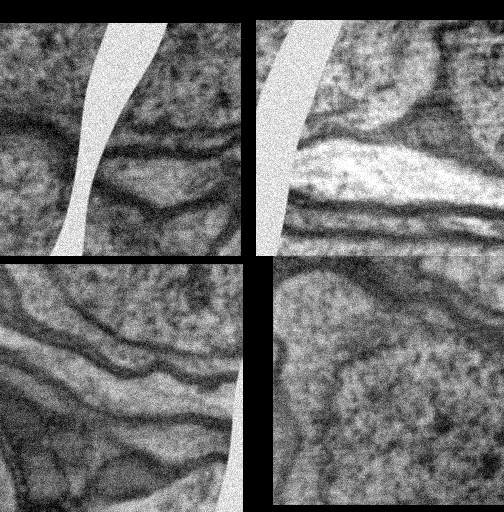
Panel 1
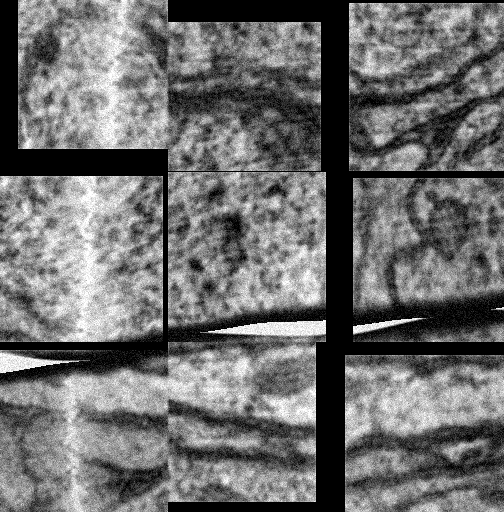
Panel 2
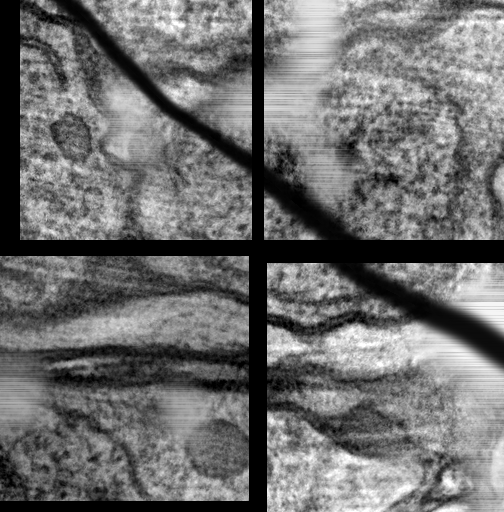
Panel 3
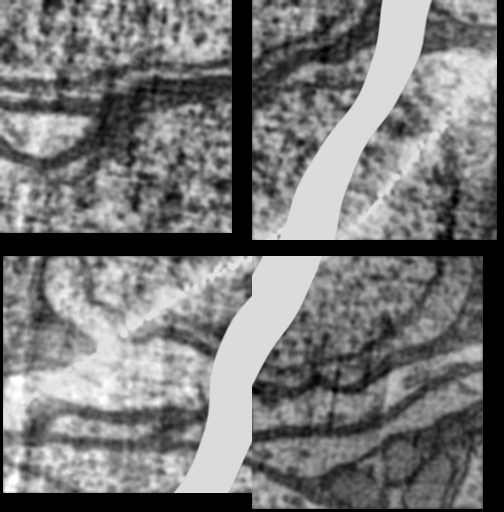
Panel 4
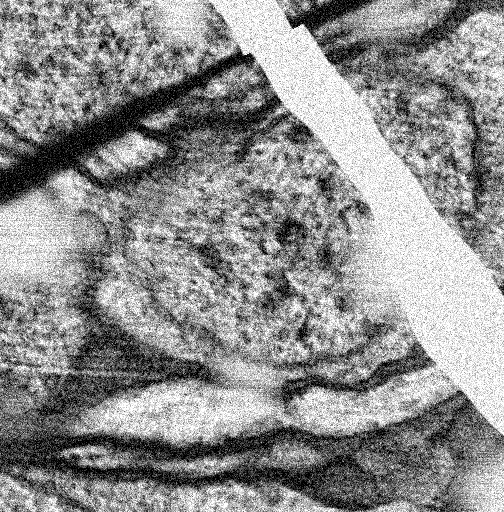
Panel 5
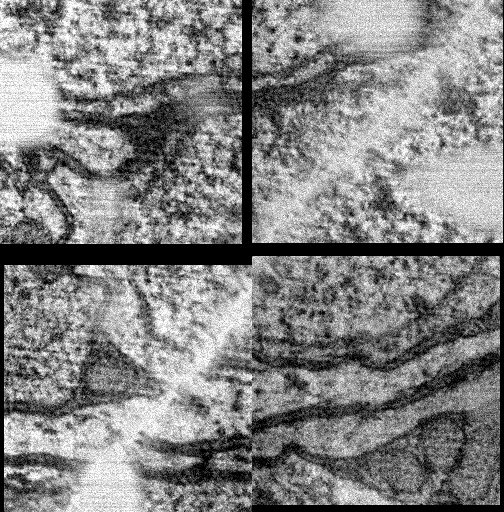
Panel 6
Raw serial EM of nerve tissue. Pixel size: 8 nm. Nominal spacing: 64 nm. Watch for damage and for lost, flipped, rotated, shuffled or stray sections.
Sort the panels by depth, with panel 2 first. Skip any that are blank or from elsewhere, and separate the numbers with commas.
2, 6, 4, 1, 3, 5

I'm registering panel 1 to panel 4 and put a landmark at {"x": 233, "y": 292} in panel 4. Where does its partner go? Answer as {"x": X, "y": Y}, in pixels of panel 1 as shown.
{"x": 217, "y": 314}

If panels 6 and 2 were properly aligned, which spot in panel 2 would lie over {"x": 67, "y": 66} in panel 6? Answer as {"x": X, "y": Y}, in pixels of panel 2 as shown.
{"x": 402, "y": 52}

